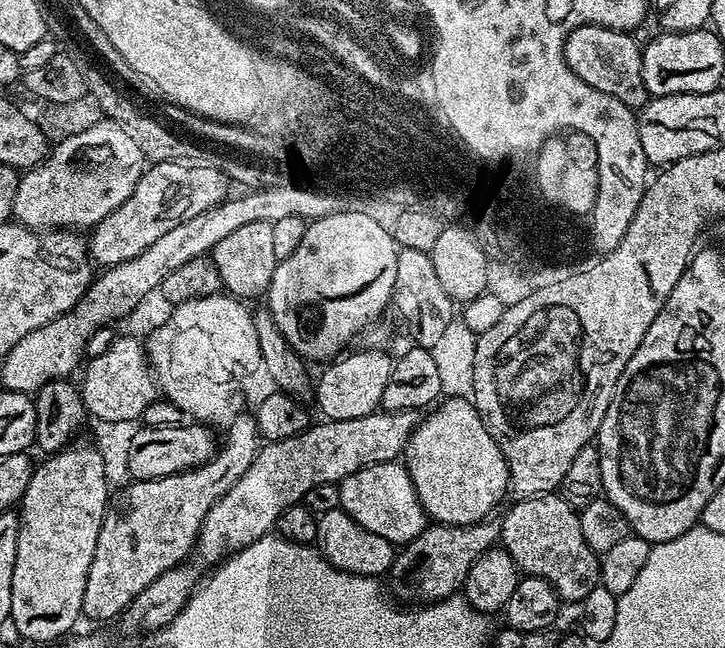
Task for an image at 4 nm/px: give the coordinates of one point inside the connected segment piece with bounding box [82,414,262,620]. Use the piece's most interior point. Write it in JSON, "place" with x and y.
{"place":[151,526]}

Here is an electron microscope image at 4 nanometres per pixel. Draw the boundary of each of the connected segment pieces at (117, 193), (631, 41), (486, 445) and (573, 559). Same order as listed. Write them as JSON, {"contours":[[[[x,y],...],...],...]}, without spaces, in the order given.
{"contours":[[[[102,119],[90,129],[59,141],[41,164],[20,176],[12,216],[25,228],[91,230],[130,198],[145,167],[145,158],[134,139],[115,121]]],[[[587,24],[578,26],[566,38],[564,57],[566,66],[586,82],[594,90],[602,90],[602,94],[610,94],[618,98],[626,107],[639,110],[648,103],[650,97],[646,90],[646,82],[642,78],[642,51],[641,41],[636,41],[631,31],[619,32],[606,26]]],[[[448,398],[437,403],[428,414],[425,420],[423,417],[417,423],[402,453],[402,463],[408,469],[425,512],[435,523],[449,526],[476,524],[479,520],[489,519],[495,513],[492,511],[499,506],[504,492],[506,496],[509,491],[508,467],[498,442],[494,442],[490,430],[480,417],[480,411],[471,399]]],[[[559,494],[529,496],[515,501],[516,505],[500,520],[499,543],[514,558],[521,573],[542,576],[549,580],[561,601],[579,602],[601,583],[601,557],[582,538],[580,513],[571,508]]]]}

